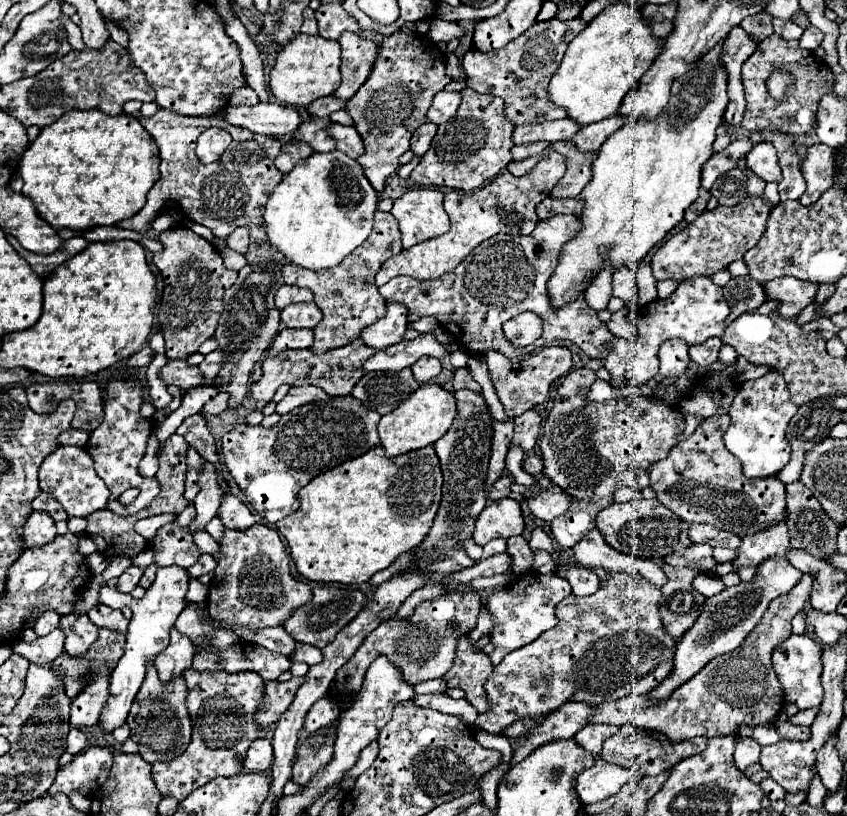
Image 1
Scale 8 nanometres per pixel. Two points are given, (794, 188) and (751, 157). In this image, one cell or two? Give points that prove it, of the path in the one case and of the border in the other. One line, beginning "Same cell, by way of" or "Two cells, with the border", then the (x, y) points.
Two cells, with the border (762, 141), (772, 143), (774, 145), (774, 148), (776, 148), (777, 150), (779, 167), (781, 168), (782, 173), (781, 180), (777, 182)

